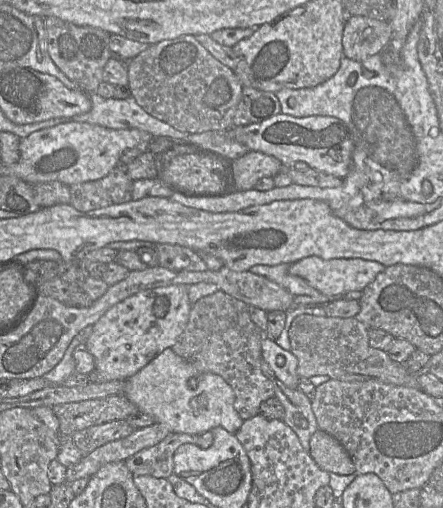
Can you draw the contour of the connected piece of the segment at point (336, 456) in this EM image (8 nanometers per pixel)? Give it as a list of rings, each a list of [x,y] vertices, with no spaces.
[[[321,429],[311,436],[308,453],[318,467],[326,472],[339,475],[356,473],[355,465],[345,448]]]

